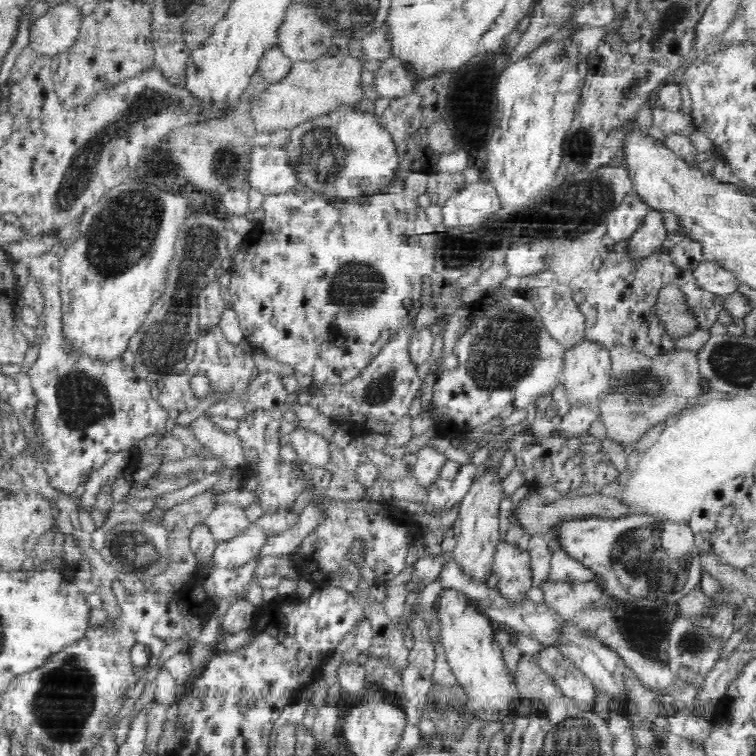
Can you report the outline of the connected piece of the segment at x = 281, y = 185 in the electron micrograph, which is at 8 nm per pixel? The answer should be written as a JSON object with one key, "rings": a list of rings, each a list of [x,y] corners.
{"rings":[[[256,145],[248,174],[249,191],[262,198],[298,188],[298,169],[292,167],[290,155],[282,147]]]}

